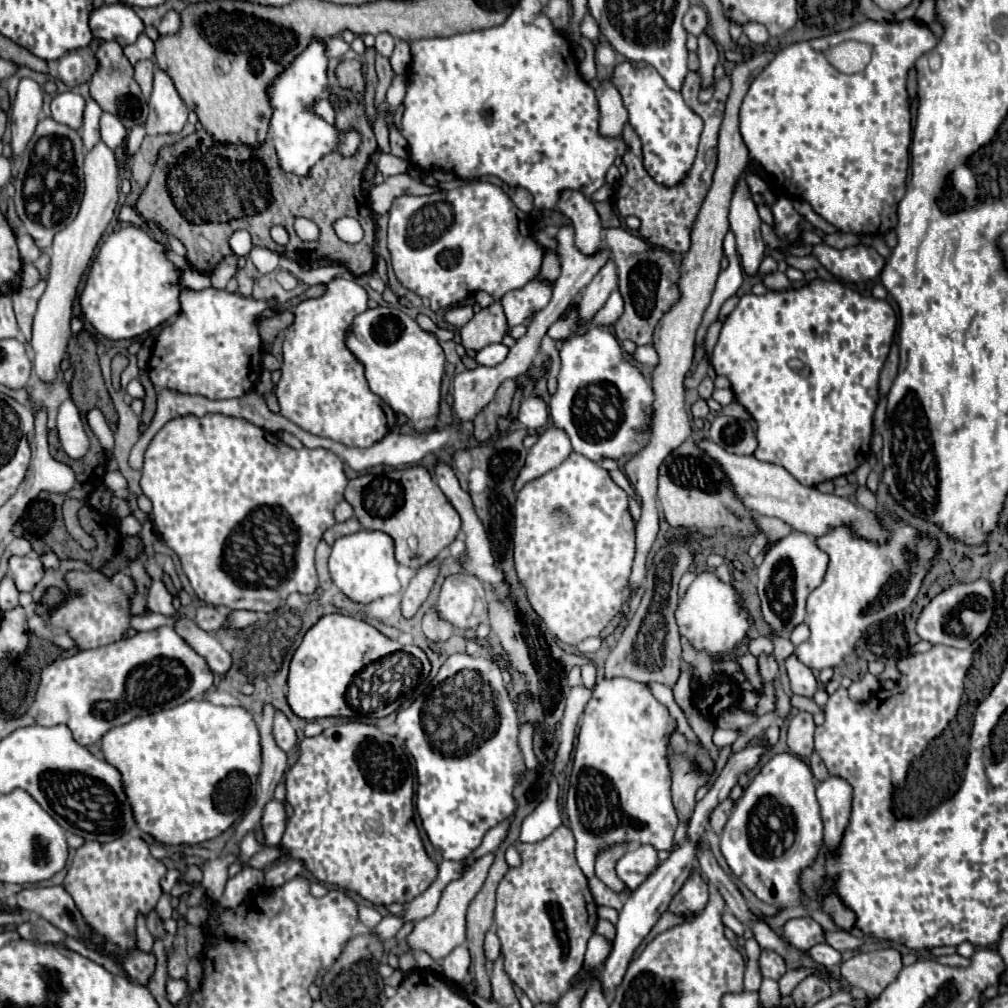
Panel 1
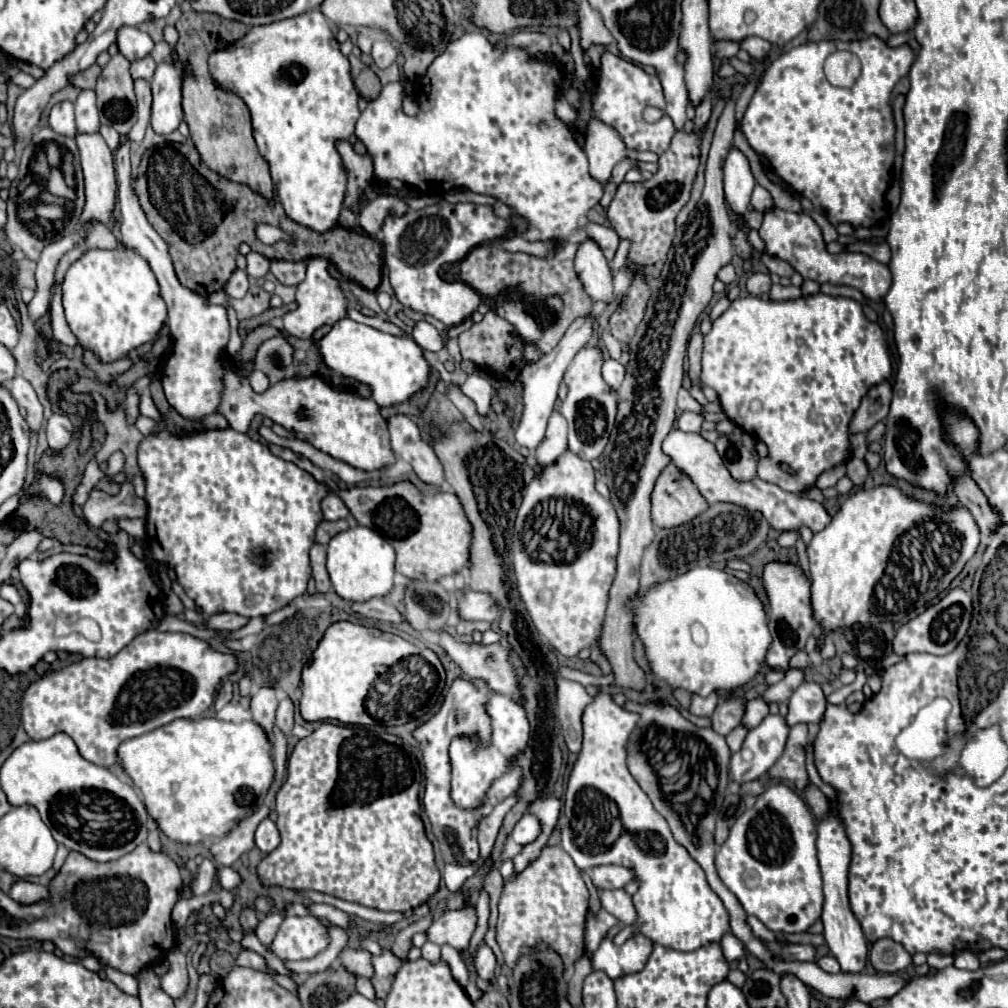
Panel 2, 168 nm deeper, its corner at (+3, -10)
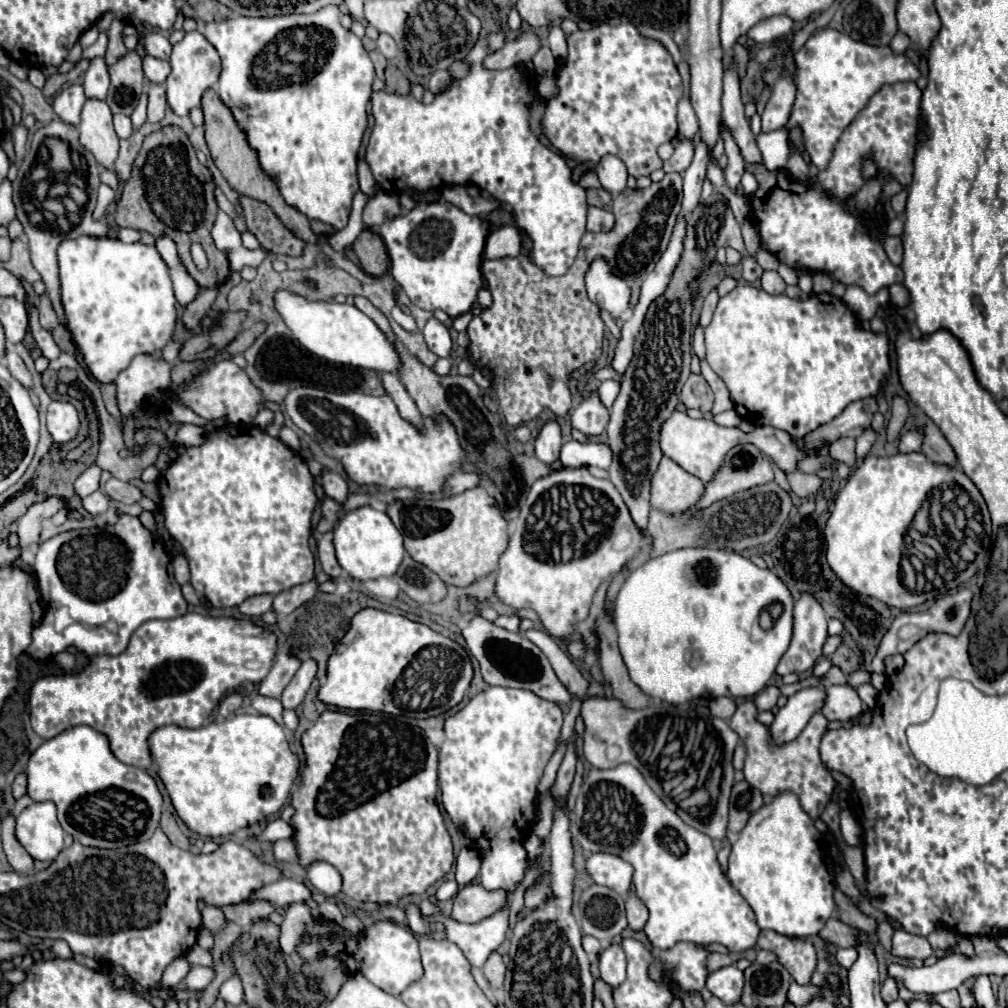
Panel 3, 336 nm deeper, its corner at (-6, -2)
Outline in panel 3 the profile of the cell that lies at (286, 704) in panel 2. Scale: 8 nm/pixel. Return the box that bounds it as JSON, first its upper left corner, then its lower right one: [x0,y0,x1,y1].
[280,659,318,709]

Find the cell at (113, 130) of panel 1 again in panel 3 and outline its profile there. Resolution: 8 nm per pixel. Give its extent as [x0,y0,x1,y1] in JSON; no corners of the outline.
[114,115,132,139]

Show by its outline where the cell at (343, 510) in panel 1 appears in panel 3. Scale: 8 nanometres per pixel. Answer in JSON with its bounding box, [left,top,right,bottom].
[320,469,348,503]

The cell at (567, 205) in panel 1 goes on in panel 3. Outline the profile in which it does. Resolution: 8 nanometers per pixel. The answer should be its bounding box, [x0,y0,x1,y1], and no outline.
[586,259,630,321]

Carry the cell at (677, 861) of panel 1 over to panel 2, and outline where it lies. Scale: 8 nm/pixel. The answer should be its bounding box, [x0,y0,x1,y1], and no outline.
[729,715,789,785]

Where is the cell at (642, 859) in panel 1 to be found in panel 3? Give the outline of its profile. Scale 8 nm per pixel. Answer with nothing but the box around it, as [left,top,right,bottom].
[584,853,632,893]

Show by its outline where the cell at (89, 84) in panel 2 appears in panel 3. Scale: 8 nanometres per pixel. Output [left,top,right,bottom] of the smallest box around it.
[104,19,128,65]

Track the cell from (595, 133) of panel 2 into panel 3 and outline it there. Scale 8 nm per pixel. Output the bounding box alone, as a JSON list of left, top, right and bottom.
[596,155,628,195]

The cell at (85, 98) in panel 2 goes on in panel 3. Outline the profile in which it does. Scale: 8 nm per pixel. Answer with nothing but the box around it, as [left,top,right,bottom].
[84,57,110,99]

